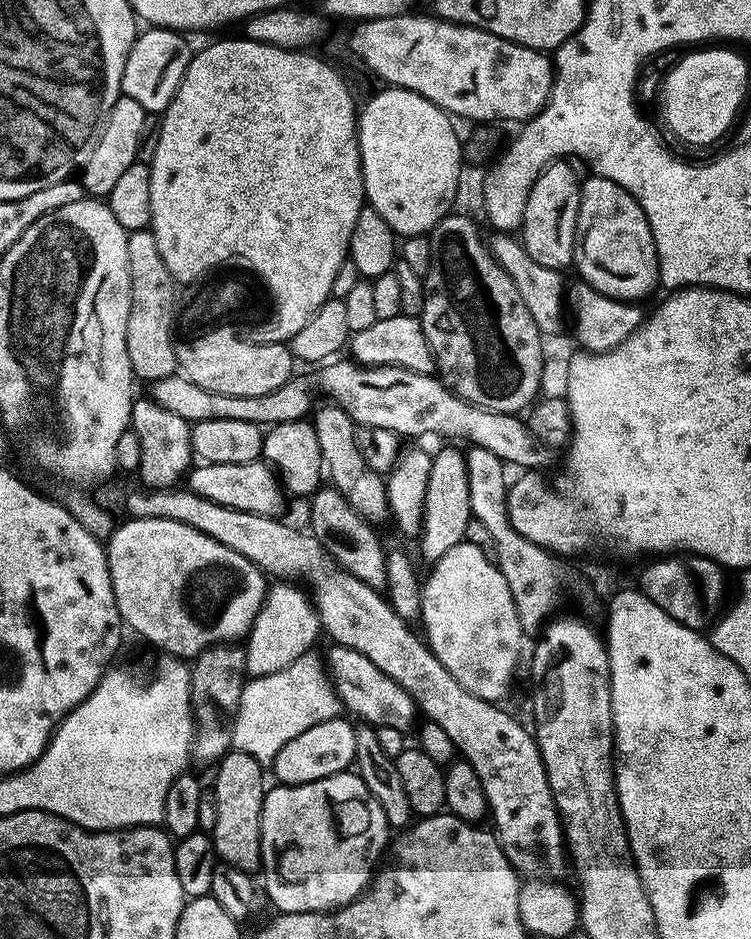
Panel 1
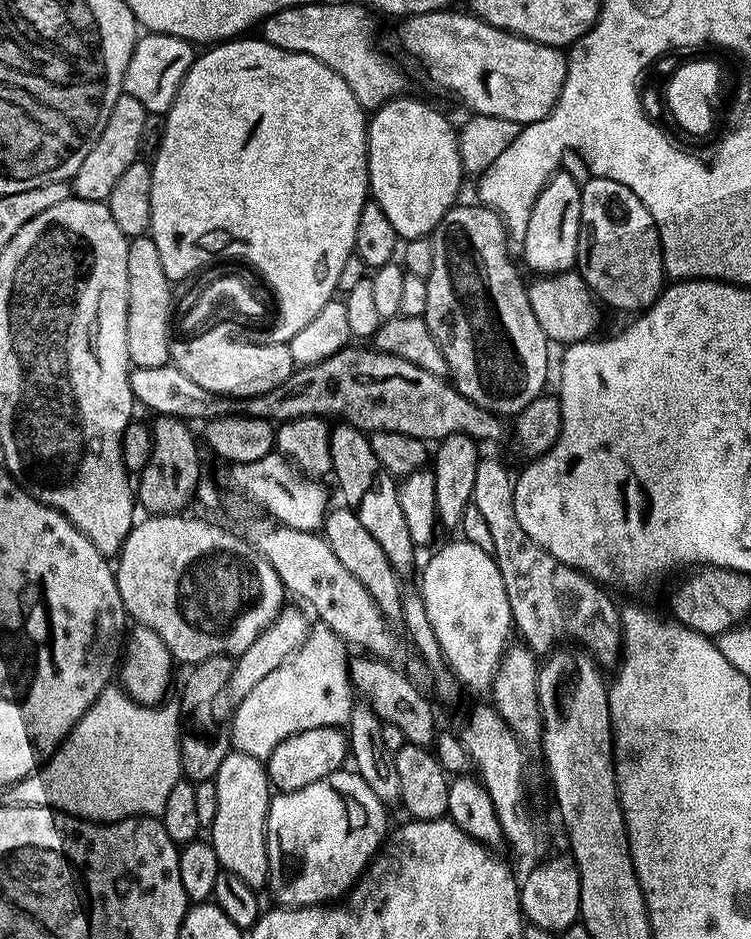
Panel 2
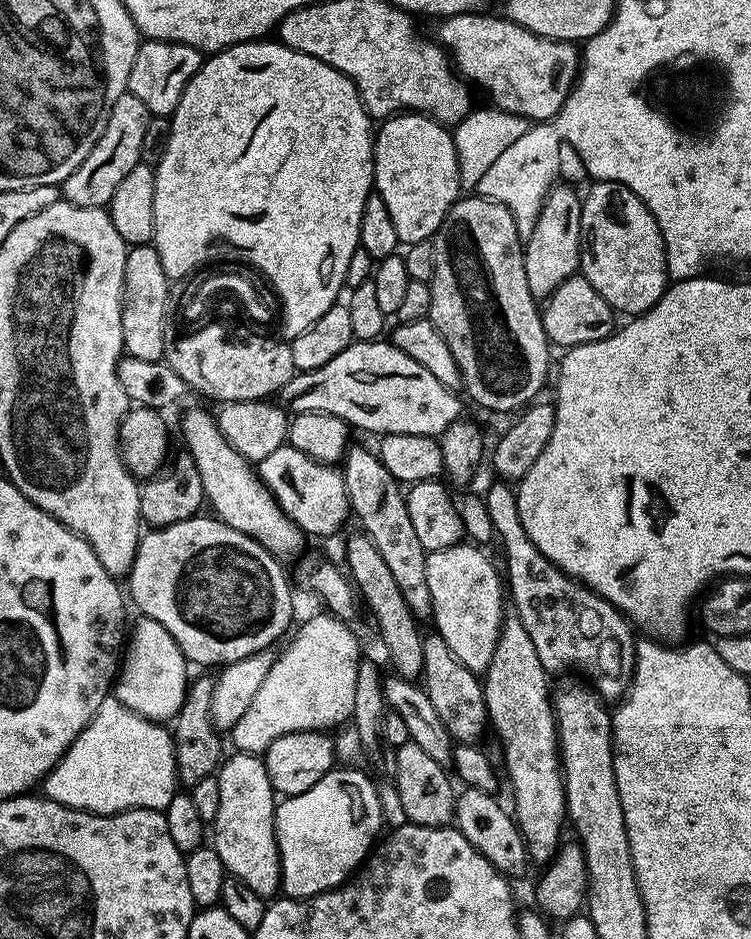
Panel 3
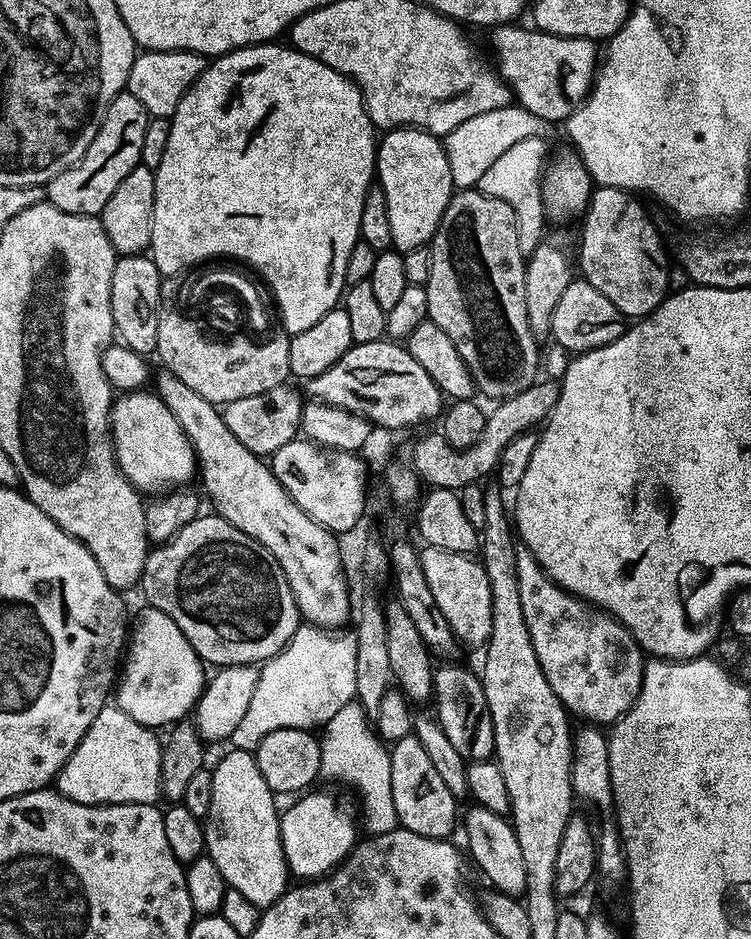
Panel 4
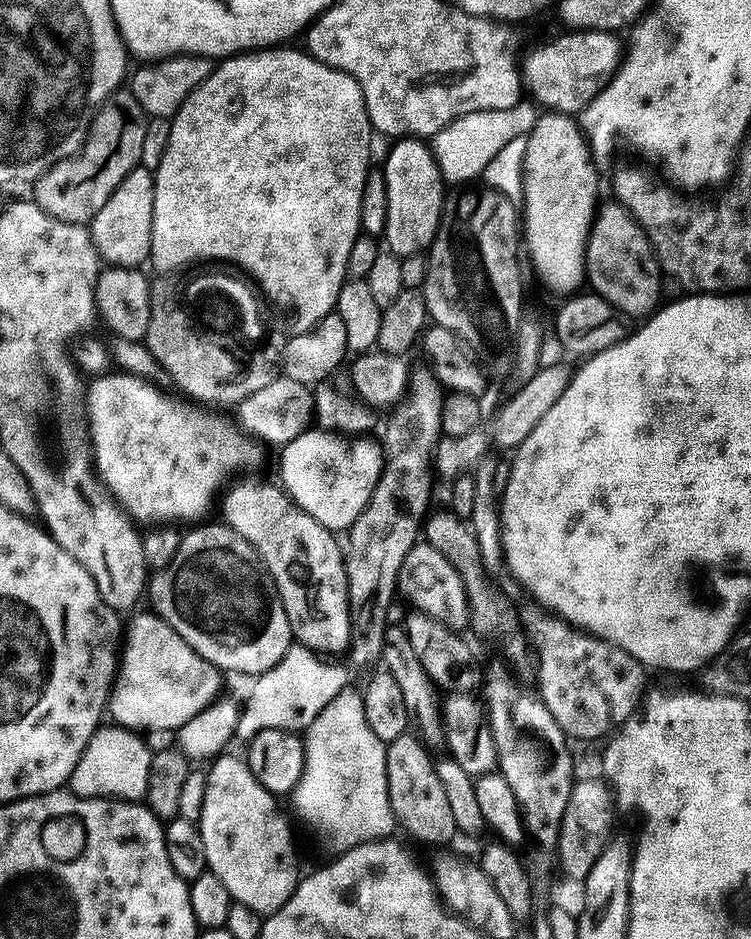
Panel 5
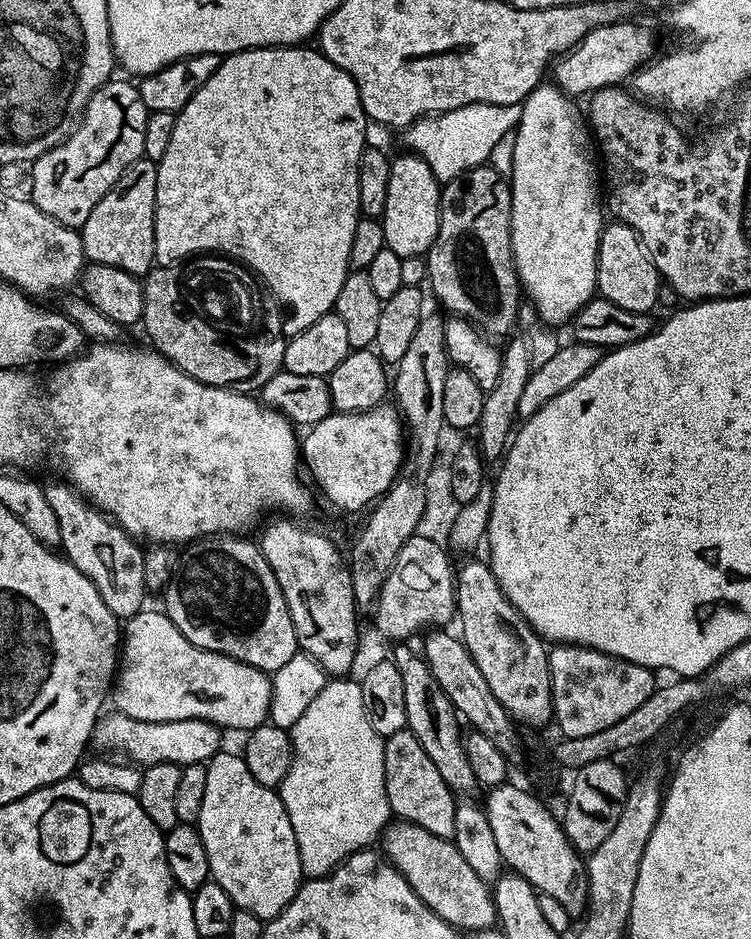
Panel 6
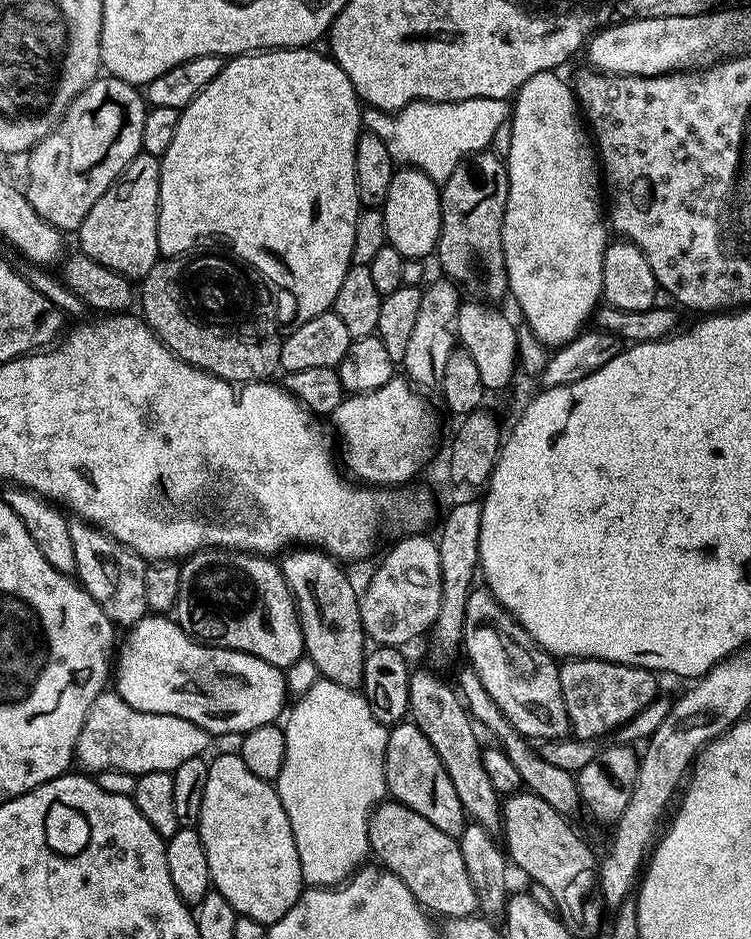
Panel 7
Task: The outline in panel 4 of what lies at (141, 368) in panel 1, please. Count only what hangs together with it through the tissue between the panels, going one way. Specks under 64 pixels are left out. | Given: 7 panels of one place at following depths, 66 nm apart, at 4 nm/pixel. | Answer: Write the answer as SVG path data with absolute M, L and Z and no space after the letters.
M151 255L120 256L110 282L110 310L119 343L139 354L156 351L156 318L160 306L162 277Z

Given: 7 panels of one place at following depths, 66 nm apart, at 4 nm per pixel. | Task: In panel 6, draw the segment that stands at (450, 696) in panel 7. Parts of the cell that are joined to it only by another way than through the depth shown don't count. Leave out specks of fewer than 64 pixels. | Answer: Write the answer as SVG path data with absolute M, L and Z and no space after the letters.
M404 642L397 643L394 653L398 674L402 674L402 690L406 690L407 731L412 732L418 742L422 742L422 750L430 754L430 762L438 766L438 774L442 774L442 778L453 790L460 794L472 794L472 791L477 791L478 785L474 769L470 766L470 758L466 758L464 736L460 732L461 717L450 698L446 698L446 690L438 686L438 678L434 678L423 655L408 646Z

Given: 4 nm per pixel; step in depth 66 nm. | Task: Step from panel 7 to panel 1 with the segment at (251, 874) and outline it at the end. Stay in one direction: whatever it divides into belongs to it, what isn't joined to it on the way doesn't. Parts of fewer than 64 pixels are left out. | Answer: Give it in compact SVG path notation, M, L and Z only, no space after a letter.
M235 750L229 751L223 760L219 761L216 772L216 825L210 833L213 844L216 845L217 857L225 864L247 872L255 873L255 868L261 867L260 854L260 819L262 818L263 802L266 793L264 786L265 769L250 754L242 754Z

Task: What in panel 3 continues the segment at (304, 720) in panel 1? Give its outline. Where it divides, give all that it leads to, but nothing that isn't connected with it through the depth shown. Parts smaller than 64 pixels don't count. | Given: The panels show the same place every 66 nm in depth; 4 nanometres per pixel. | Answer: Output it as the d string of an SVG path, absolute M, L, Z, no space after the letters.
M323 614L324 616L312 616L300 629L296 632L296 637L288 644L288 649L281 654L275 661L274 659L269 663L268 672L262 678L262 682L257 686L255 692L252 694L251 700L243 705L244 713L236 720L236 725L232 728L232 744L236 752L250 752L253 754L262 754L270 745L278 738L282 738L291 732L324 732L325 730L332 730L335 724L340 724L344 719L346 721L352 716L352 707L354 706L354 690L356 684L356 670L358 667L358 659L356 660L356 636L348 629L349 625L345 621L331 615Z

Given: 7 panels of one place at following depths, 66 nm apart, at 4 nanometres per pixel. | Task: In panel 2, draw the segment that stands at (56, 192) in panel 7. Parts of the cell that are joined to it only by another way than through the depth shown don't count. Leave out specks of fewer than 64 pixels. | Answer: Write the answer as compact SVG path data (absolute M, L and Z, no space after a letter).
M121 94L116 99L108 124L70 181L71 191L79 199L107 201L110 190L114 190L114 182L122 178L122 174L131 164L137 163L139 156L136 155L140 152L140 139L144 136L144 119L146 113L138 98Z

